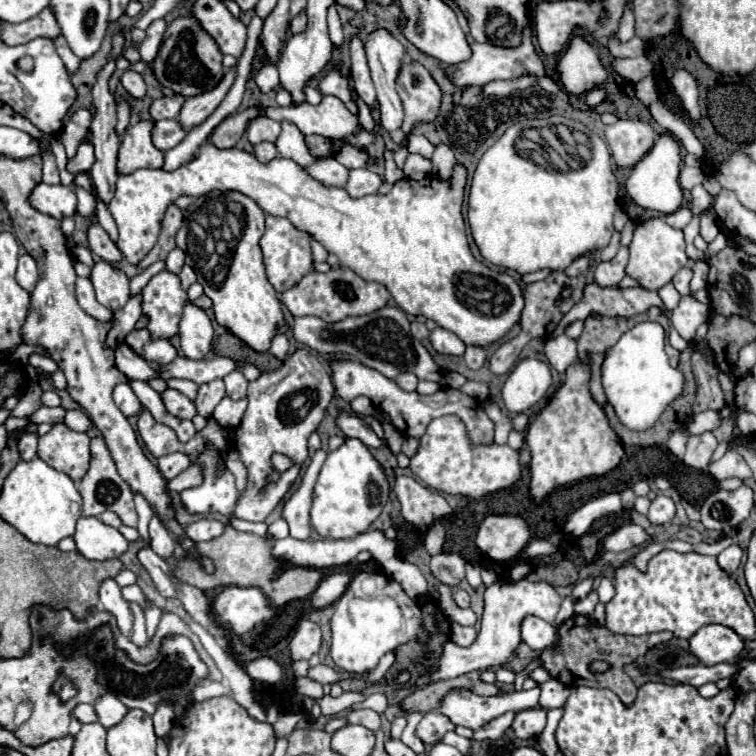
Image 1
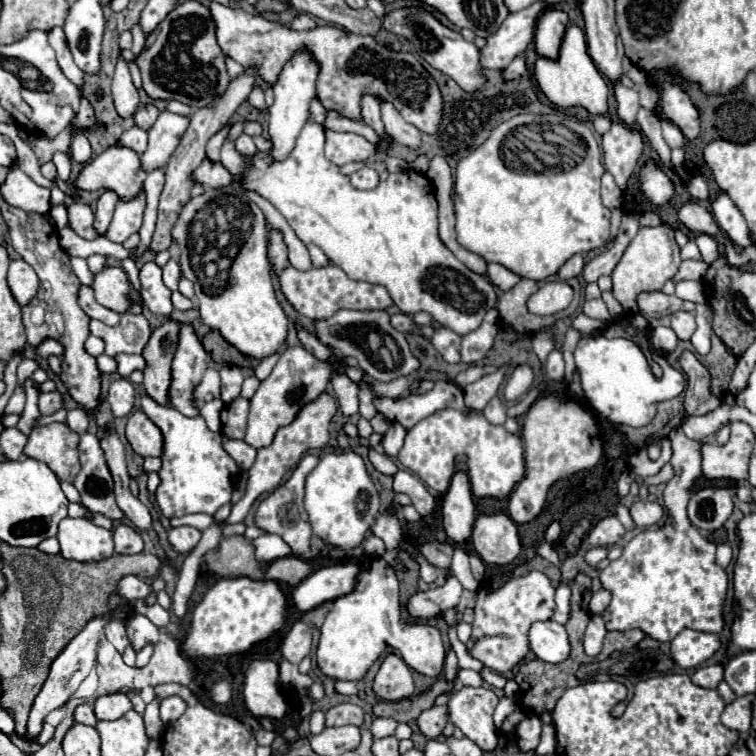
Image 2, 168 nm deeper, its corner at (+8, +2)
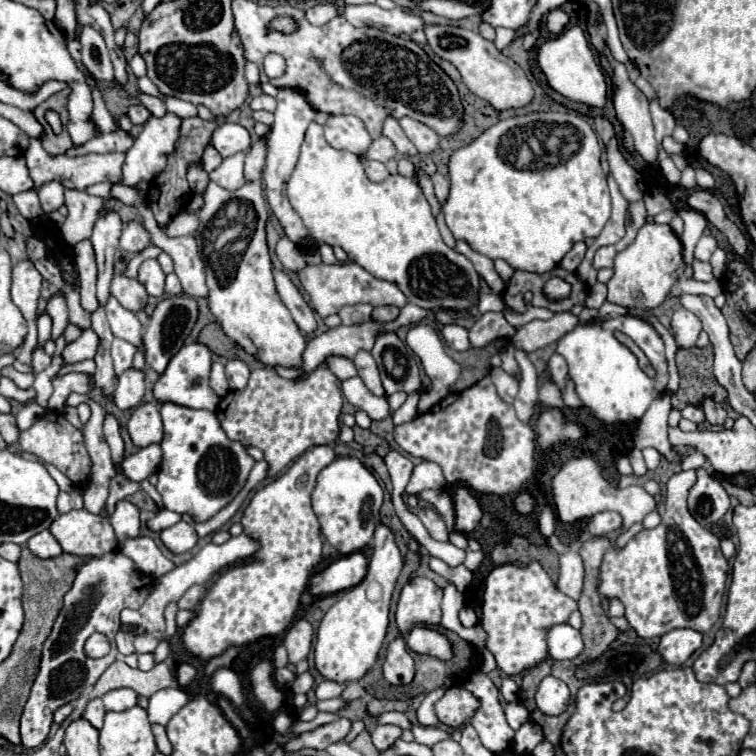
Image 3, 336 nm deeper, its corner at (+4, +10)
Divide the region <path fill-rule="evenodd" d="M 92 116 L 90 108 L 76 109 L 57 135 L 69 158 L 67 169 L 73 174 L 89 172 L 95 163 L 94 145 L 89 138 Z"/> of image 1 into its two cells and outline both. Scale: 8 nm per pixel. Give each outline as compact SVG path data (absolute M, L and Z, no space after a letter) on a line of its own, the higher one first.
M90 108L76 109L70 116L71 119L61 128L57 136L65 147L67 158L72 159L81 140L89 137L92 116Z
M87 137L81 140L77 146L77 152L66 164L69 172L76 174L89 172L95 163L95 152L93 142Z

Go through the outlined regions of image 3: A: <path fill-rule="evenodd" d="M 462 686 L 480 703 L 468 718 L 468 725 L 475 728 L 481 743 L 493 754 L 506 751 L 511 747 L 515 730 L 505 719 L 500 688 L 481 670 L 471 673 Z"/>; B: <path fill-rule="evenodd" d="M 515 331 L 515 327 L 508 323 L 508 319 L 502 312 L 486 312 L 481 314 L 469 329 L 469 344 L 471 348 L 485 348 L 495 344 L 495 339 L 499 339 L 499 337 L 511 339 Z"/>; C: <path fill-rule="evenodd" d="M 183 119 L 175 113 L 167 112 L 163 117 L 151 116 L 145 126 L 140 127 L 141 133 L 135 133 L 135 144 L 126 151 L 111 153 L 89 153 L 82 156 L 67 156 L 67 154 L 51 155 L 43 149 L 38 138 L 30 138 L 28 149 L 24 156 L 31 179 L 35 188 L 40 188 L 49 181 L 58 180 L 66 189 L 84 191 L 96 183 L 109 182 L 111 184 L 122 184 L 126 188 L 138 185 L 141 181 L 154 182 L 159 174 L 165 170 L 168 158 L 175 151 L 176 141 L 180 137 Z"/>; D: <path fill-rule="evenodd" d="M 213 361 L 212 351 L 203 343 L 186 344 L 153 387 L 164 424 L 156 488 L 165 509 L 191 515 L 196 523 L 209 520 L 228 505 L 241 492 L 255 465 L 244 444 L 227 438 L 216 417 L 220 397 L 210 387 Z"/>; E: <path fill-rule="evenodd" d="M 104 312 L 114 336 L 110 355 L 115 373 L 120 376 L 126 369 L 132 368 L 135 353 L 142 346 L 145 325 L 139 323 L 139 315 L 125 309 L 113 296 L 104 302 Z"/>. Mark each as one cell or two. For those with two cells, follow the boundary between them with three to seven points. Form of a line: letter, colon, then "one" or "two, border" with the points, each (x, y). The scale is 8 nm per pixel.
A: one
B: one
C: two, border (126, 153), (121, 168), (122, 183)
D: two, border (159, 404), (164, 401), (171, 401), (191, 408), (215, 412)
E: two, border (114, 338), (118, 337), (128, 340), (138, 348)

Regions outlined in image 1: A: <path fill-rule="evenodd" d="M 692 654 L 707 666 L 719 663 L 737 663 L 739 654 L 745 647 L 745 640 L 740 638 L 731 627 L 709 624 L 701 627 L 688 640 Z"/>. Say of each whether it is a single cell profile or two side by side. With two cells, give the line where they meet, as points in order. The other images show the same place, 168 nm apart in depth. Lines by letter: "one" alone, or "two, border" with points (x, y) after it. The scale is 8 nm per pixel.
A: one

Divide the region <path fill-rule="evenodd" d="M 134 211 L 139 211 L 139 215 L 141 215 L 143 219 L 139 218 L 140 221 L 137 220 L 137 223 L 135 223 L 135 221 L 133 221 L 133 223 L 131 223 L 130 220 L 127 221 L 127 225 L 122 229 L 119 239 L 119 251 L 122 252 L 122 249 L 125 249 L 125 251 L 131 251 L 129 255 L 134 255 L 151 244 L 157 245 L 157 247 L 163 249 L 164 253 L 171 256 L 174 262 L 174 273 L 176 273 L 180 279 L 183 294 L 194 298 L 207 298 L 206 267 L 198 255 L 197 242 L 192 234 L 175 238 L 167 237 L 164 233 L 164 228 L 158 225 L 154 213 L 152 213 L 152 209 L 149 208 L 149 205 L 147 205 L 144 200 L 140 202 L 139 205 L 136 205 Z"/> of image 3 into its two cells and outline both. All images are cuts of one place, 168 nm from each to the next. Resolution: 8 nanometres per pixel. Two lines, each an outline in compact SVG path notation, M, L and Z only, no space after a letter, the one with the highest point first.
M146 201L136 205L134 211L139 211L139 218L144 229L152 238L152 244L163 249L174 262L174 273L180 279L183 294L194 298L207 298L206 267L198 255L198 246L192 234L170 238L164 233L164 228L158 225L152 209Z
M130 220L127 221L127 225L122 229L119 239L119 251L122 252L122 249L125 249L125 251L131 251L129 255L134 255L151 244L151 235L144 229L141 221L137 220L137 223L135 221L133 223Z

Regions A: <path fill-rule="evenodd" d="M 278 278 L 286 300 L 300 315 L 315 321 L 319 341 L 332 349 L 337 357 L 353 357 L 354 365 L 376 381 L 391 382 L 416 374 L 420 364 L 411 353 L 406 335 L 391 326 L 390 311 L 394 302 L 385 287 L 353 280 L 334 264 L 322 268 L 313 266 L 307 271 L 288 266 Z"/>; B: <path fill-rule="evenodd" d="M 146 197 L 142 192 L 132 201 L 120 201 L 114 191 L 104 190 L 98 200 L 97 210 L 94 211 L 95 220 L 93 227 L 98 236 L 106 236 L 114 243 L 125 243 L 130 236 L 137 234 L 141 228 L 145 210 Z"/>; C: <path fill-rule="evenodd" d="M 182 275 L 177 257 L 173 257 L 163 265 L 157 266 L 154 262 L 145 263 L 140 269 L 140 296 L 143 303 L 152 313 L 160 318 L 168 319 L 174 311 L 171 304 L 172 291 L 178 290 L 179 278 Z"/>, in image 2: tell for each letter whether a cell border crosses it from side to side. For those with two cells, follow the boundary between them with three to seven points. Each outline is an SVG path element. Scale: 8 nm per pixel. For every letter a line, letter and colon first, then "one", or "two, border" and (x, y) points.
A: two, border (389, 311), (387, 309), (341, 308), (332, 315), (318, 319), (315, 322)
B: two, border (117, 199), (112, 217), (106, 235)
C: two, border (162, 267), (162, 282), (171, 291)

